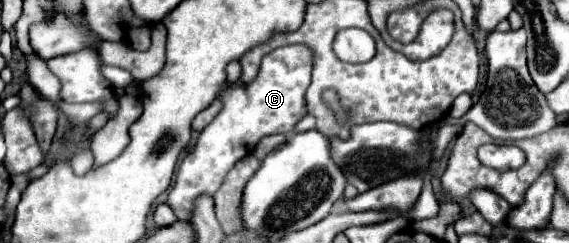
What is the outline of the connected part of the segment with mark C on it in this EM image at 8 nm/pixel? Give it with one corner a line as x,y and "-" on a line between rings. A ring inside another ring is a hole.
286,45
274,49
272,53
268,53
260,65
260,73
254,79
254,83
250,85
238,85
238,87
230,87
226,85
218,97
222,97
222,111
216,115
216,119
200,133
198,143
194,147
192,153
188,153
184,157
184,161
178,167
178,175
176,175
176,185
172,187
170,195
168,195
168,205
174,211
174,215
180,221
192,221
194,215
194,201
200,195
214,195
220,185
224,183
226,173
246,155
250,155
254,151
254,147
258,145
258,141
266,135
274,135
274,133
290,133
294,129
294,125
306,115
306,101
304,101
304,93
311,83
312,77
312,49
306,45

